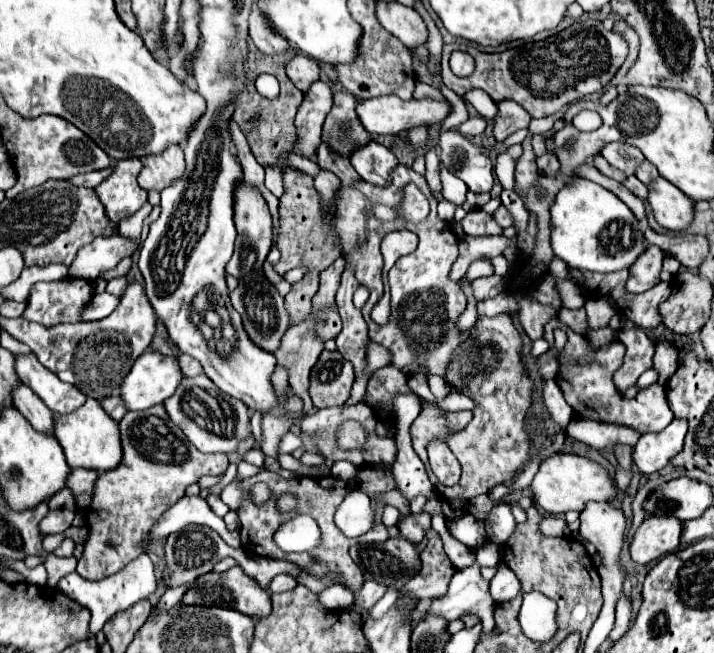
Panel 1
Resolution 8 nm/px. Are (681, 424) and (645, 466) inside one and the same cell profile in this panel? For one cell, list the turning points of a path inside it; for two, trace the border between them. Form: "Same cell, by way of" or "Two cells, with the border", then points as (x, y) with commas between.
Same cell, by way of (664, 447)

